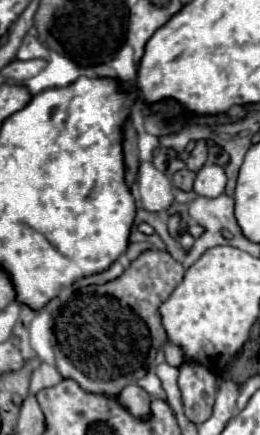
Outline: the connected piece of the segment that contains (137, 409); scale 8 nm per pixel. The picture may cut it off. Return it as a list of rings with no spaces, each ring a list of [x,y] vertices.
[[[130,384],[126,386],[120,396],[118,396],[118,402],[132,414],[132,416],[138,416],[138,418],[148,418],[152,412],[150,412],[150,394],[140,388],[138,384]]]

